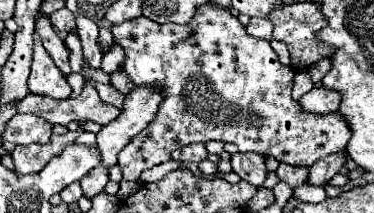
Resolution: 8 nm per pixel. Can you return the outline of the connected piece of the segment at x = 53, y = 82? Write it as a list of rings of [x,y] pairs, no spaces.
[[[36,31],[33,40],[32,73],[28,77],[30,93],[48,95],[54,99],[68,99],[72,93],[72,87],[66,81],[66,75],[54,65],[54,61],[50,61],[50,55],[42,47]]]

